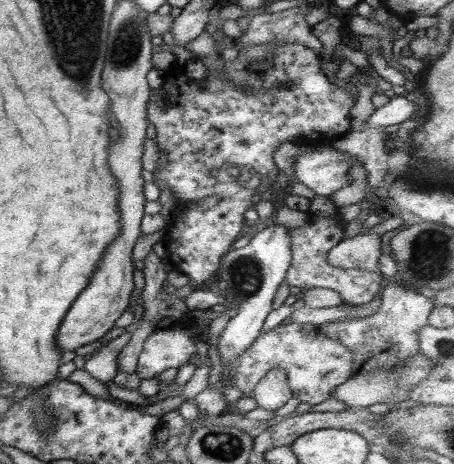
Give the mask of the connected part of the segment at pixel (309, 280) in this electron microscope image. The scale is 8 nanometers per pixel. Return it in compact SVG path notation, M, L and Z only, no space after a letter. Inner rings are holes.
M308 212L308 219L305 225L300 228L288 227L288 237L290 237L290 253L292 253L291 267L286 272L284 283L297 289L310 289L314 287L324 287L332 289L340 295L340 299L346 305L363 306L372 302L387 280L380 271L370 272L358 269L342 269L332 267L328 264L327 257L330 249L338 245L344 238L345 227L341 219L337 217L337 212L328 218L314 220L312 212Z

